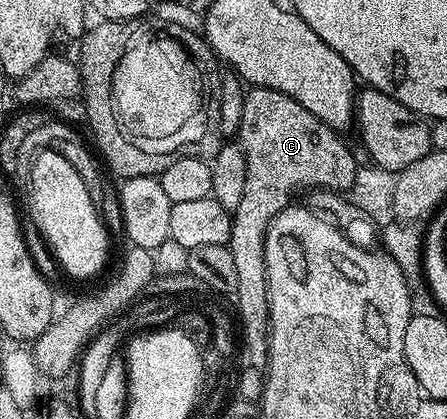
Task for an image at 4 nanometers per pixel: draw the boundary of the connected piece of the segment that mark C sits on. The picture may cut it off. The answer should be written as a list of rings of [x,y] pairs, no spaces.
[[[250,88],[245,94],[242,122],[239,123],[236,140],[247,159],[247,184],[243,186],[243,199],[239,207],[232,210],[233,226],[229,249],[236,266],[237,313],[241,316],[239,326],[244,330],[243,344],[249,349],[249,360],[254,366],[266,364],[269,356],[269,292],[267,291],[267,267],[265,266],[265,236],[269,225],[283,210],[290,208],[296,189],[333,189],[349,191],[359,168],[359,161],[353,158],[345,146],[340,132],[324,125],[307,107],[295,103],[287,95],[274,89]]]

